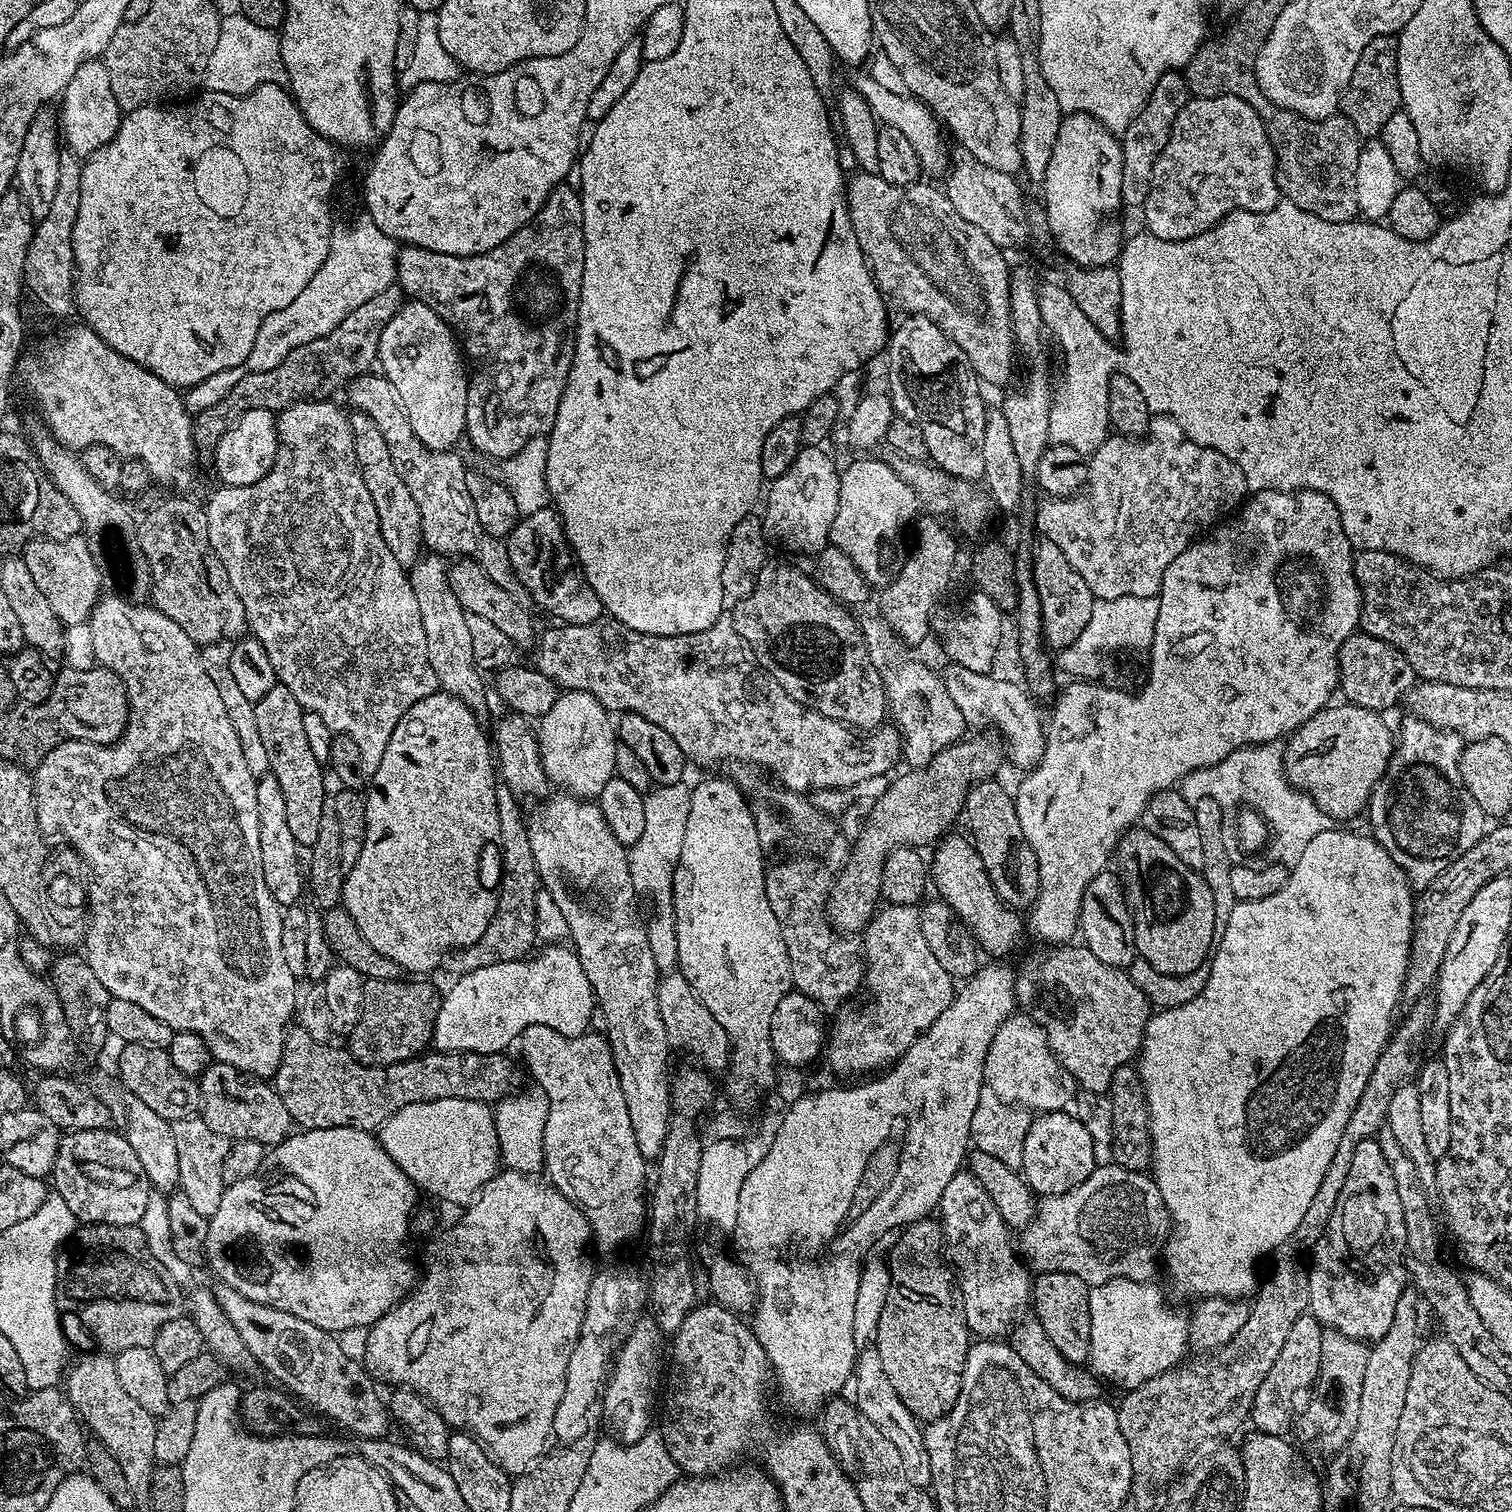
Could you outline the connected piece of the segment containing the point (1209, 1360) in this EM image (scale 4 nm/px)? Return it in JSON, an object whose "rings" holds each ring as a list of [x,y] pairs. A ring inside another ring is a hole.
{"rings":[[[1421,998],[1409,1008],[1412,1009],[1401,1024],[1399,1021],[1388,1044],[1380,1051],[1378,1062],[1374,1062],[1366,1090],[1362,1090],[1362,1098],[1358,1098],[1350,1114],[1350,1122],[1346,1122],[1338,1150],[1334,1150],[1334,1158],[1330,1158],[1326,1178],[1322,1178],[1322,1186],[1318,1186],[1314,1202],[1310,1202],[1302,1222],[1298,1222],[1296,1235],[1275,1257],[1277,1260],[1272,1273],[1265,1280],[1263,1277],[1254,1296],[1256,1305],[1251,1305],[1242,1330],[1238,1330],[1230,1342],[1211,1354],[1201,1355],[1204,1356],[1201,1360],[1193,1364],[1181,1363],[1168,1372],[1150,1378],[1150,1382],[1142,1382],[1142,1386],[1127,1389],[1121,1395],[1124,1397],[1118,1403],[1116,1417],[1122,1438],[1126,1438],[1126,1446],[1130,1446],[1132,1486],[1148,1486],[1146,1480],[1152,1476],[1150,1486],[1161,1488],[1160,1484],[1172,1476],[1172,1468],[1180,1464],[1180,1456],[1184,1456],[1184,1452],[1188,1452],[1200,1436],[1228,1432],[1228,1428],[1236,1428],[1236,1424],[1240,1424],[1240,1416],[1250,1416],[1254,1394],[1258,1394],[1262,1378],[1270,1374],[1270,1366],[1274,1366],[1274,1358],[1278,1358],[1294,1322],[1309,1311],[1306,1254],[1311,1253],[1328,1229],[1330,1214],[1338,1202],[1338,1194],[1342,1194],[1346,1174],[1350,1174],[1350,1162],[1354,1162],[1354,1150],[1358,1142],[1373,1139],[1387,1125],[1395,1092],[1415,1081],[1426,1059],[1424,1047],[1436,1024],[1436,1006],[1431,999]]]}

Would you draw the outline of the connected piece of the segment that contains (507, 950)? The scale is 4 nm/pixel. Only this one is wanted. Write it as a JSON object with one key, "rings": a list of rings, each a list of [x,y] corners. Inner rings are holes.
{"rings":[[[505,786],[497,787],[498,822],[500,823],[499,855],[502,857],[502,875],[498,881],[498,895],[494,918],[486,926],[486,934],[478,938],[469,948],[463,949],[460,964],[464,972],[478,970],[500,962],[523,960],[537,947],[536,937],[536,893],[538,877],[534,866],[534,854],[528,841],[526,816],[518,803],[518,797]],[[536,945],[536,947],[534,947]],[[534,947],[534,948],[532,948]],[[529,951],[529,952],[528,952]]]}

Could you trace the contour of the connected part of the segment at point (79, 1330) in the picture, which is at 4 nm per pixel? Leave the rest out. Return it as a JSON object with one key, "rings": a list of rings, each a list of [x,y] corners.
{"rings":[[[69,1247],[57,1259],[56,1262],[56,1298],[58,1307],[62,1313],[62,1327],[64,1330],[64,1338],[68,1341],[69,1345],[76,1346],[83,1340],[97,1340],[101,1344],[103,1351],[108,1354],[117,1354],[130,1347],[146,1347],[151,1348],[154,1338],[158,1334],[158,1330],[162,1326],[166,1326],[166,1322],[174,1322],[174,1318],[185,1315],[186,1312],[186,1292],[178,1286],[177,1282],[172,1283],[172,1288],[179,1288],[176,1291],[176,1297],[172,1300],[147,1300],[141,1296],[131,1296],[128,1292],[116,1292],[114,1294],[86,1294],[81,1297],[78,1294],[72,1293],[72,1288],[66,1286],[64,1279],[68,1268],[72,1268],[72,1260],[76,1260],[76,1248]]]}

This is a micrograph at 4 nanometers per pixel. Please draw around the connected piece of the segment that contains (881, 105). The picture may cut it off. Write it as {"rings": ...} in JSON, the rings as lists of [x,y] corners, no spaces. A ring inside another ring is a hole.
{"rings":[[[866,74],[858,75],[852,84],[854,89],[863,96],[881,125],[901,130],[902,134],[909,139],[911,146],[917,151],[920,167],[927,175],[928,173],[943,175],[948,170],[950,154],[944,144],[945,133],[941,121],[927,104],[911,95],[905,93],[902,95]]]}

